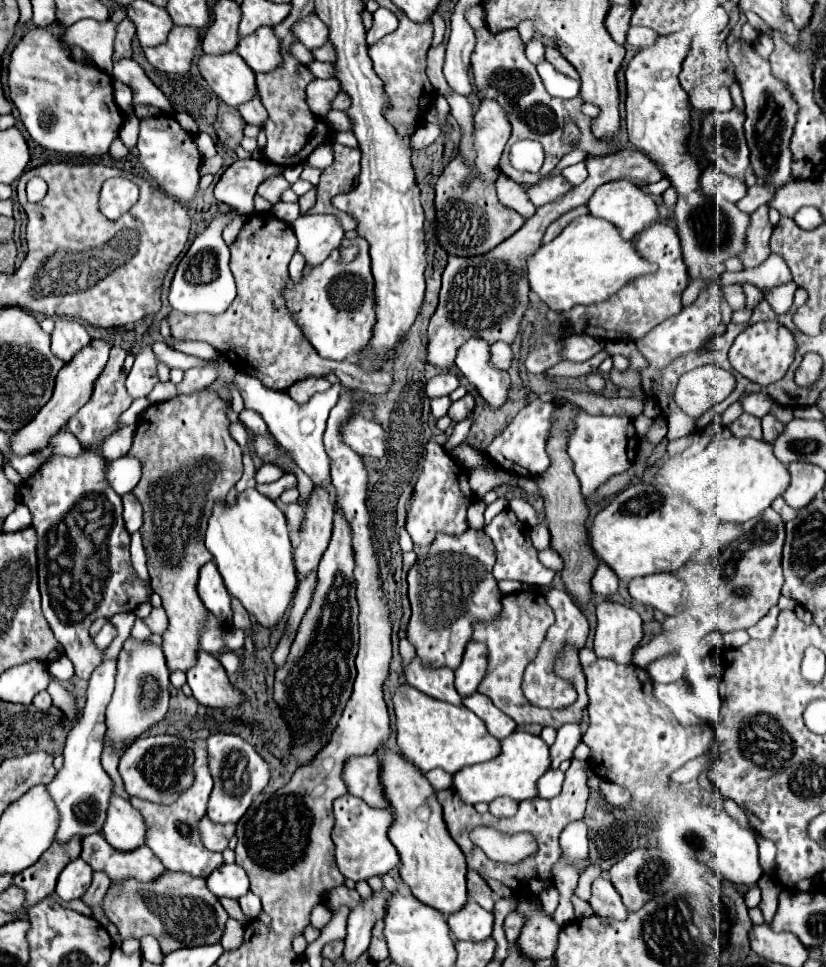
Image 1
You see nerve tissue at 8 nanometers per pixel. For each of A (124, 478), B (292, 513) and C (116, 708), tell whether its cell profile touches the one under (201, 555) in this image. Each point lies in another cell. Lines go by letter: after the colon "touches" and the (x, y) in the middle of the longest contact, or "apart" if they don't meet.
A: touches (141, 469)
B: apart
C: touches (164, 658)

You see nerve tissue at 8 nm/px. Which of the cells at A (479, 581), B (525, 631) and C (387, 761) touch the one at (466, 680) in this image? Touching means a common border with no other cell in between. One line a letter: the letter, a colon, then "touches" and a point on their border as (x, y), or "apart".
A: touches (462, 655)
B: touches (487, 660)
C: apart

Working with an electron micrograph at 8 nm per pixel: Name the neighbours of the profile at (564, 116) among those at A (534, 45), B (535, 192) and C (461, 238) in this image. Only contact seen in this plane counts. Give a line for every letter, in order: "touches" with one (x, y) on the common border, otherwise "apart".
A: touches (527, 56)
B: touches (541, 178)
C: touches (508, 122)

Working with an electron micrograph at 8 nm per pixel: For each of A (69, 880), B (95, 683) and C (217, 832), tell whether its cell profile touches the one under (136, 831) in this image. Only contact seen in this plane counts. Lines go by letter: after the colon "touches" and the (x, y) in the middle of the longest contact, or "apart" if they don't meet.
A: apart
B: touches (106, 811)
C: apart

